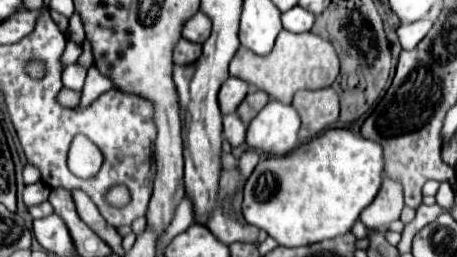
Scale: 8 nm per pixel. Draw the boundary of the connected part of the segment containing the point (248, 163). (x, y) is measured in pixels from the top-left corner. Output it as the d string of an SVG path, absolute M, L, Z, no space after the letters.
M246 150L246 152L240 156L240 164L238 164L240 172L248 178L248 176L252 174L252 170L256 168L258 160L260 160L260 154L258 154L256 150Z

